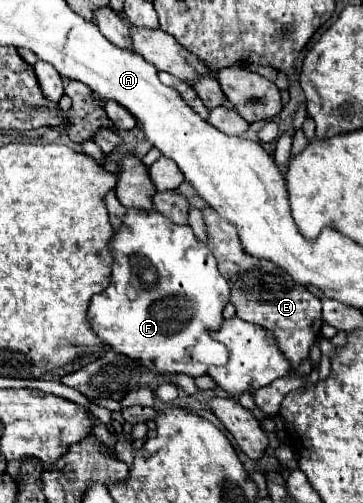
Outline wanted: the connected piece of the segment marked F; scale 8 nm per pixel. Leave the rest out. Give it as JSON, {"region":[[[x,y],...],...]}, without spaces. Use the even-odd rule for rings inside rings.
{"region":[[[127,209],[127,215],[123,219],[123,227],[119,231],[115,231],[115,237],[113,237],[113,243],[109,245],[111,253],[113,253],[113,275],[111,275],[111,283],[109,287],[99,293],[99,295],[93,295],[91,299],[91,305],[89,305],[89,323],[93,327],[93,331],[111,347],[115,349],[117,353],[123,353],[125,357],[133,357],[135,361],[139,361],[143,367],[147,367],[149,371],[157,373],[157,375],[189,375],[189,377],[201,377],[201,375],[207,375],[207,369],[213,367],[213,365],[227,365],[229,361],[229,353],[223,345],[219,345],[211,335],[209,331],[217,331],[223,323],[223,307],[229,303],[229,285],[227,281],[223,279],[223,275],[219,273],[217,269],[217,261],[213,257],[213,253],[209,251],[209,247],[201,241],[197,241],[197,237],[193,235],[193,229],[189,225],[175,225],[171,219],[167,219],[165,215],[157,213],[157,211],[151,211],[151,213],[143,213],[143,211],[137,211],[137,209]]]}

